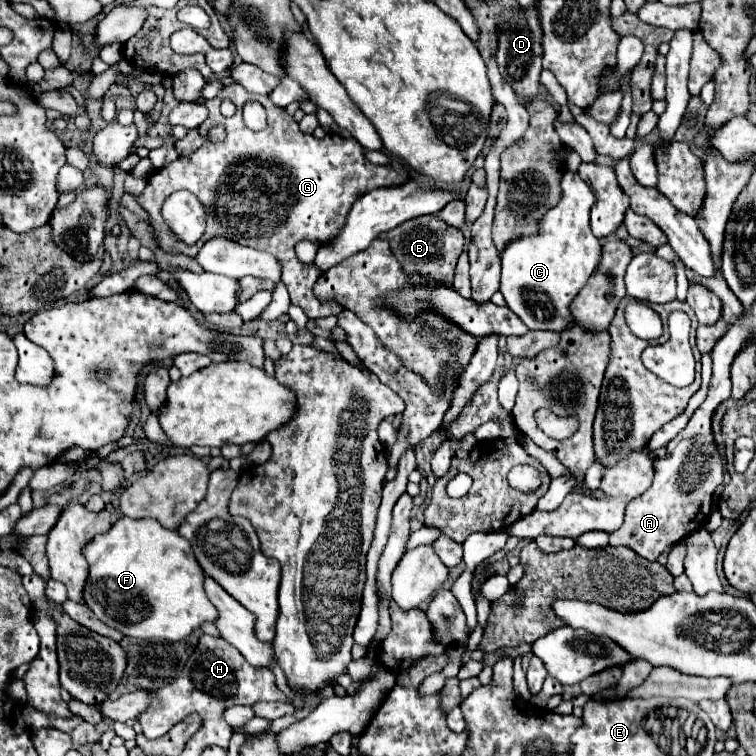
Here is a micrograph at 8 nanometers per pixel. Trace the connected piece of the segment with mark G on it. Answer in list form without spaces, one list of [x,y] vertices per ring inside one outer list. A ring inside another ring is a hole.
[[[226,85],[214,99],[210,101],[204,101],[206,109],[208,109],[208,119],[198,127],[198,133],[200,135],[206,135],[210,125],[212,123],[220,123],[226,127],[226,139],[222,143],[210,143],[210,141],[204,141],[204,145],[194,151],[192,155],[188,157],[178,157],[174,163],[166,165],[166,167],[160,167],[156,169],[148,181],[146,181],[146,187],[144,191],[140,193],[138,197],[138,205],[150,215],[150,227],[154,231],[154,239],[156,239],[156,245],[170,253],[170,255],[190,255],[190,257],[196,257],[200,247],[212,239],[212,237],[224,237],[224,239],[230,239],[234,243],[240,243],[240,245],[246,245],[246,247],[252,247],[252,249],[258,249],[258,251],[266,251],[266,253],[272,253],[280,259],[282,263],[282,275],[281,280],[286,285],[288,293],[290,295],[291,303],[302,307],[302,311],[310,317],[310,319],[320,319],[320,317],[328,317],[328,315],[338,315],[344,307],[338,303],[338,301],[320,301],[316,299],[314,295],[314,283],[318,281],[318,277],[322,275],[320,269],[310,263],[302,263],[296,253],[294,253],[294,247],[298,241],[314,241],[314,243],[320,243],[320,245],[326,245],[330,243],[338,233],[340,229],[344,227],[346,223],[346,217],[354,205],[354,201],[372,191],[372,189],[378,189],[378,187],[396,187],[396,185],[404,185],[408,179],[410,179],[410,173],[408,169],[398,161],[398,159],[390,159],[388,165],[372,165],[366,157],[364,157],[364,149],[354,141],[354,139],[346,139],[342,135],[326,135],[322,141],[316,141],[312,135],[306,135],[298,129],[298,123],[294,121],[292,115],[288,115],[284,109],[276,107],[268,97],[262,97],[258,95],[258,103],[264,105],[266,109],[266,115],[268,115],[268,127],[264,131],[250,131],[244,121],[242,121],[242,107],[244,103],[248,101],[256,101],[256,95],[248,95],[240,85]],[[222,99],[230,99],[236,103],[238,111],[234,117],[226,119],[220,115],[220,101]],[[176,189],[188,189],[190,193],[194,193],[198,197],[198,201],[204,205],[206,209],[206,231],[202,235],[202,239],[188,247],[176,239],[168,239],[168,235],[158,235],[158,203],[164,203],[164,199],[174,193]]]

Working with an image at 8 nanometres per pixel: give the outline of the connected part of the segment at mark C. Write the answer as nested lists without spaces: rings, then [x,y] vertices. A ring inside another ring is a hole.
[[[566,171],[562,177],[562,193],[560,203],[540,221],[538,235],[514,239],[502,253],[500,291],[506,305],[528,329],[560,333],[572,325],[570,303],[600,261],[602,245],[590,231],[590,209],[594,205],[592,189],[578,173]]]

